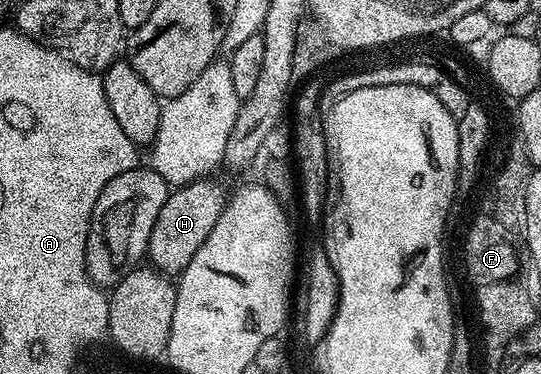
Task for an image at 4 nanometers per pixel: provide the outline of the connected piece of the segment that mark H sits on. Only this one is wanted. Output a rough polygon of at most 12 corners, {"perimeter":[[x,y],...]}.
{"perimeter":[[175,188],[152,227],[149,264],[181,275],[226,206],[228,189]]}

